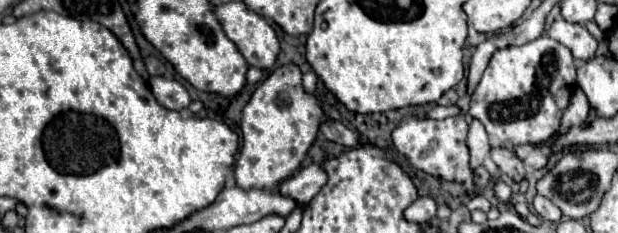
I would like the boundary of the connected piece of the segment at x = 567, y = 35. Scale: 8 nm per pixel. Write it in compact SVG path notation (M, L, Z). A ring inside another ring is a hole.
M558 19L552 23L552 27L548 29L548 35L566 45L574 59L582 59L582 61L588 61L594 57L596 53L596 47L598 47L598 41L588 33L588 29L584 25L574 25L574 23L568 23L564 19Z

